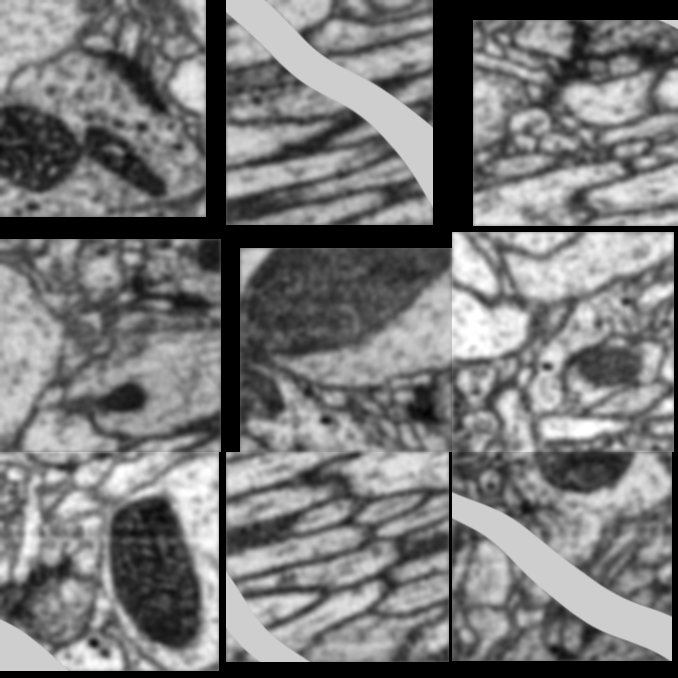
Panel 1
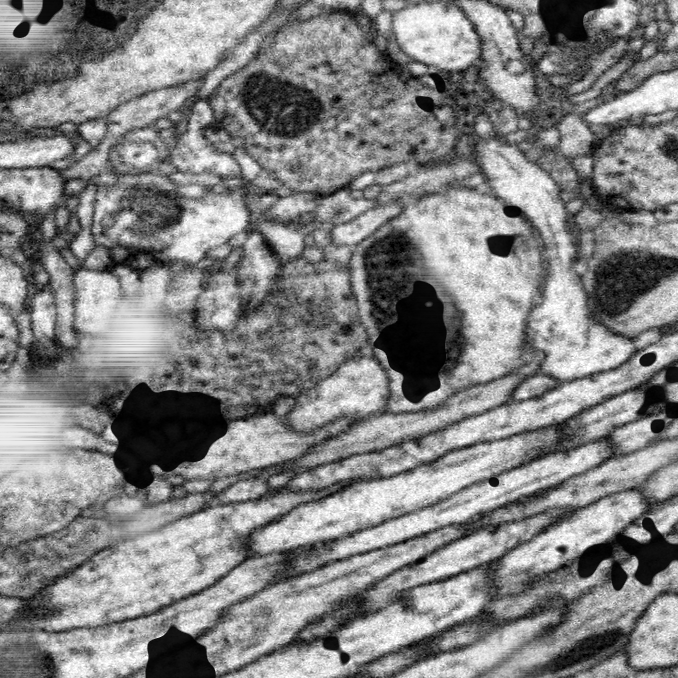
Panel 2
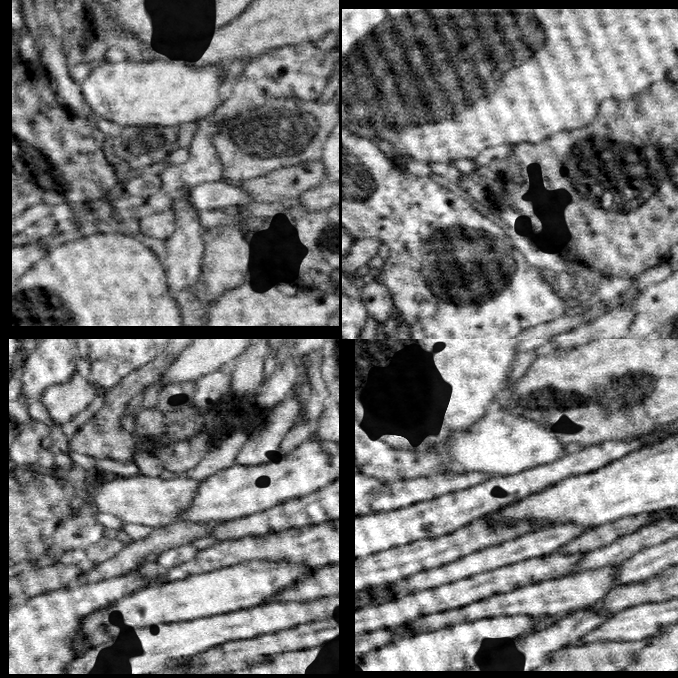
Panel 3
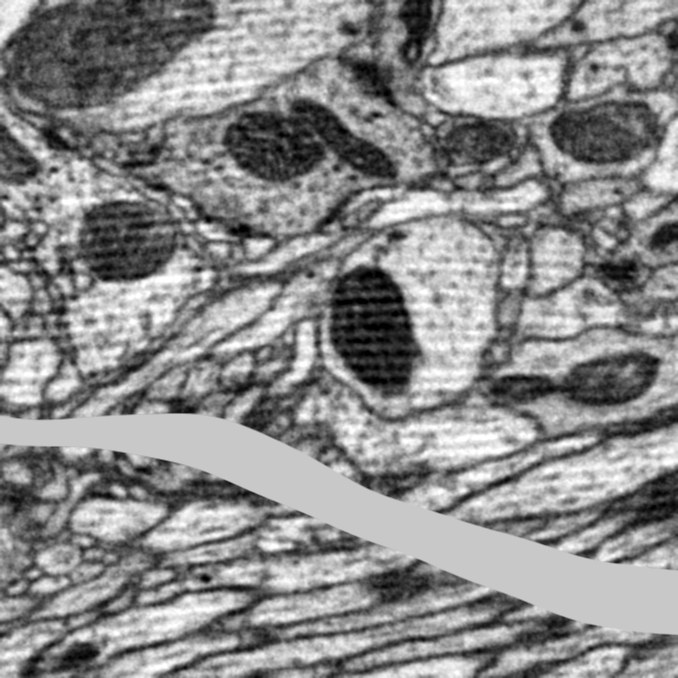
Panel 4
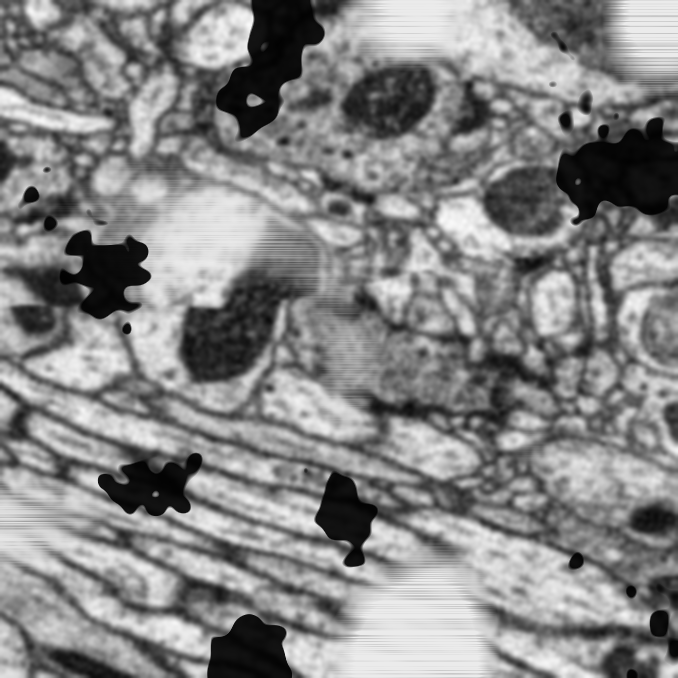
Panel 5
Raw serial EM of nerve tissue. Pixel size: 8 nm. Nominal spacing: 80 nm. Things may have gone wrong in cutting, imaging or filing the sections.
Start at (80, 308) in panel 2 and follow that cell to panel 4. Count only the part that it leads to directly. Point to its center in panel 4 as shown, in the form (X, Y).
(32, 363)

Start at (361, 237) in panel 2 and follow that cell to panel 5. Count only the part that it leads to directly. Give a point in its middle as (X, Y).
(334, 235)

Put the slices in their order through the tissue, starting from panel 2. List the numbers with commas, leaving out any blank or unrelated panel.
2, 5, 1, 3, 4

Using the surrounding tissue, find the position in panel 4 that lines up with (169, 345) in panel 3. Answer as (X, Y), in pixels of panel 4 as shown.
(166, 328)

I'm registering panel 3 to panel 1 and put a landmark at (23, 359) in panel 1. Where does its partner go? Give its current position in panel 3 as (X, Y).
(487, 351)

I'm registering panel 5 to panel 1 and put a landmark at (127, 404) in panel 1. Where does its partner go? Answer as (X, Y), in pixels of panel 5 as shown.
(39, 328)

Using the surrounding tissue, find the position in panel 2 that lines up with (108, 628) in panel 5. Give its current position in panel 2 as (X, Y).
(542, 620)

